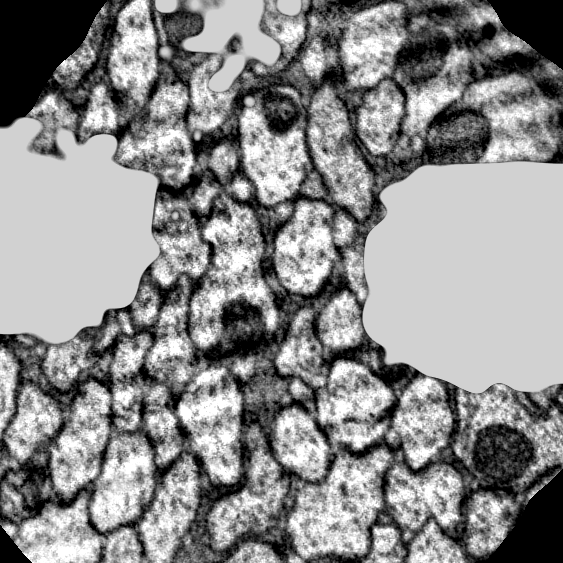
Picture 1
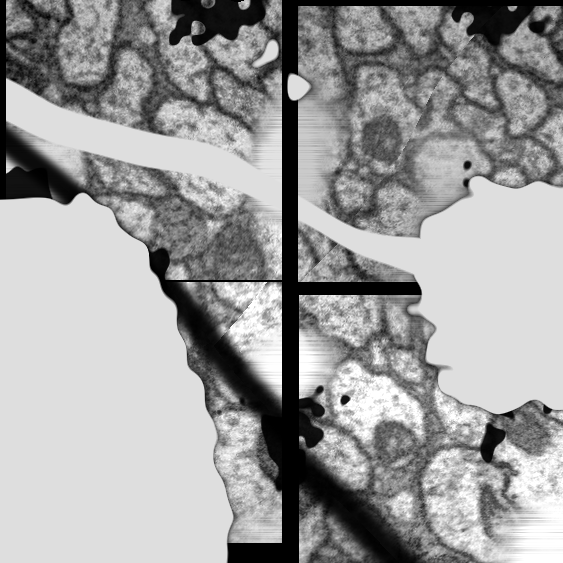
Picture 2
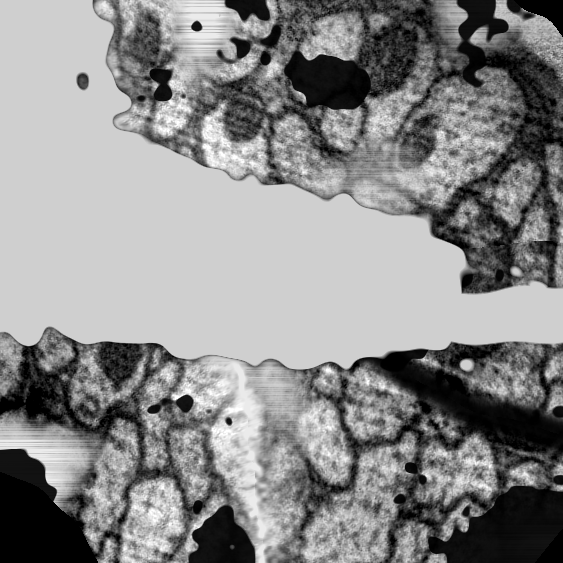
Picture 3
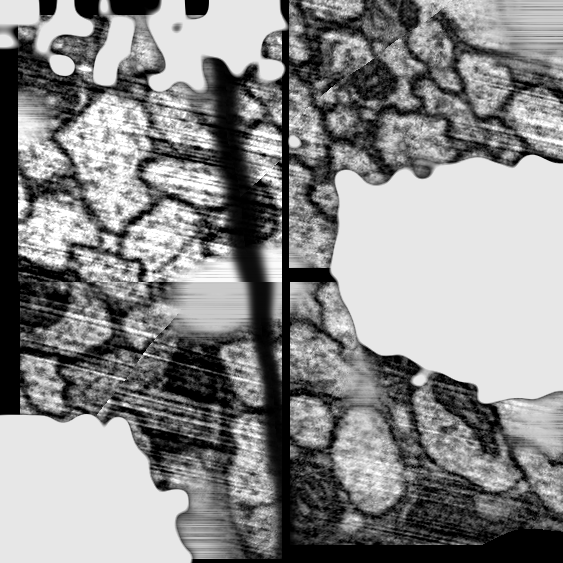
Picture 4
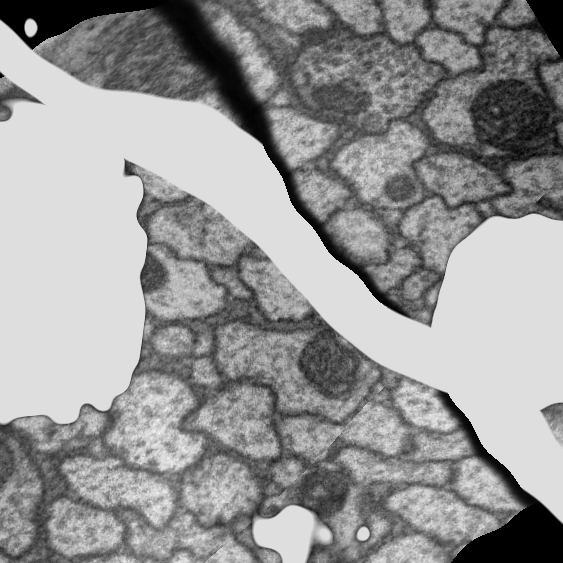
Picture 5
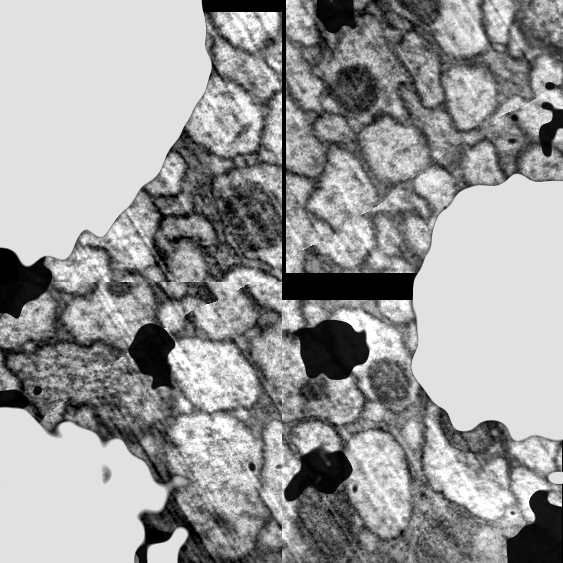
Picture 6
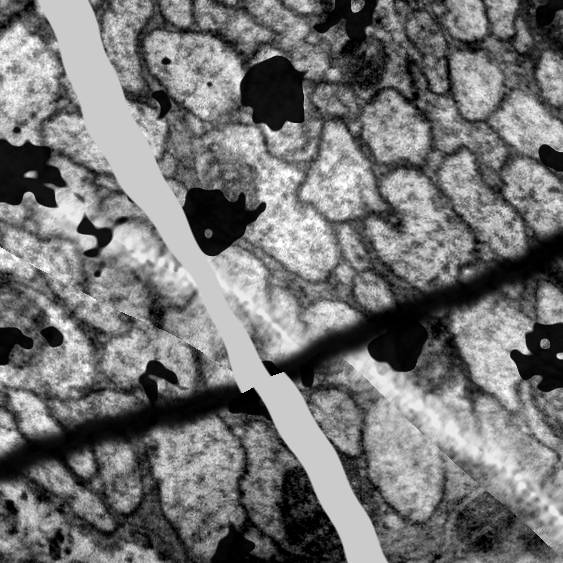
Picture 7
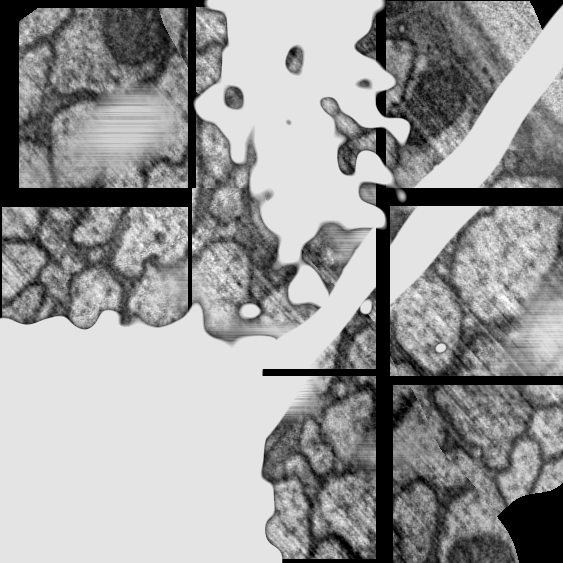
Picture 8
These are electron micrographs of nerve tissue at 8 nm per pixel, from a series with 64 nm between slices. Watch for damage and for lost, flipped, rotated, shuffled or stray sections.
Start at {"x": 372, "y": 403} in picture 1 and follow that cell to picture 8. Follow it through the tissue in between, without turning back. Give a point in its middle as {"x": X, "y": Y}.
{"x": 351, "y": 507}

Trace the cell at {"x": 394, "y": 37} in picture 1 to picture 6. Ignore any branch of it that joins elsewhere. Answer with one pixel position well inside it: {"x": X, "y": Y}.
{"x": 377, "y": 479}

